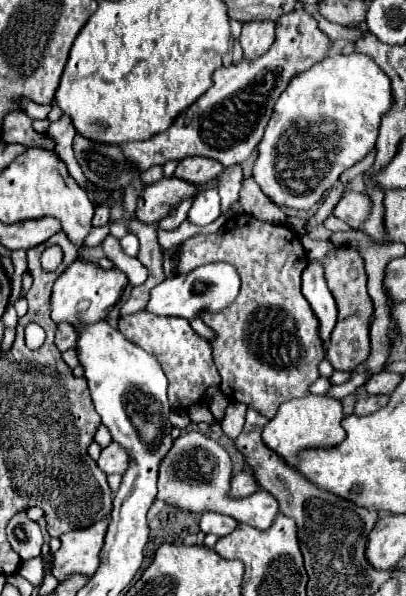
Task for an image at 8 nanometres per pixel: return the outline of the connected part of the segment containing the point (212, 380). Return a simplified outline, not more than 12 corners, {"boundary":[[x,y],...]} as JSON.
{"boundary":[[120,317],[128,341],[154,355],[174,411],[220,385],[212,347],[182,317]]}

